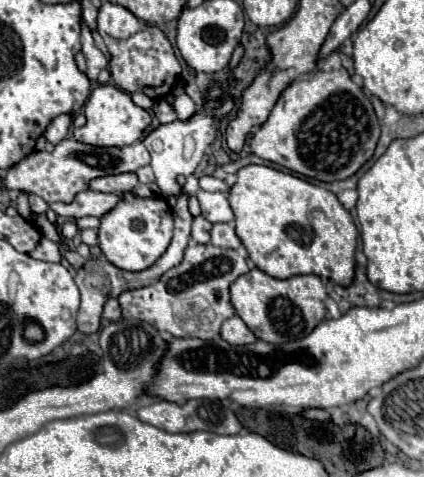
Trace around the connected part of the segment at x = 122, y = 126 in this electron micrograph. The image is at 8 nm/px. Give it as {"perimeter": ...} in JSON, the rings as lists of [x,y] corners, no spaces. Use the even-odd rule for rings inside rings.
{"perimeter":[[[99,84],[85,102],[83,112],[87,116],[87,124],[83,128],[75,128],[73,136],[75,140],[91,146],[129,146],[141,140],[145,130],[151,126],[151,114],[145,108],[137,106],[131,100],[131,94],[111,84]]]}

